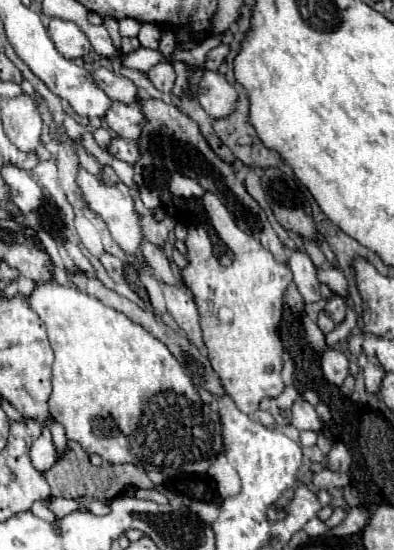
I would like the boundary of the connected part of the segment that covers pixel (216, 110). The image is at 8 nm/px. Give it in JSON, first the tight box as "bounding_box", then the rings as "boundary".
{"bounding_box":[198,71,236,119],"boundary":[[[204,71],[198,85],[198,101],[212,119],[230,115],[236,107],[236,97],[236,89],[224,79],[224,75],[216,71]]]}

